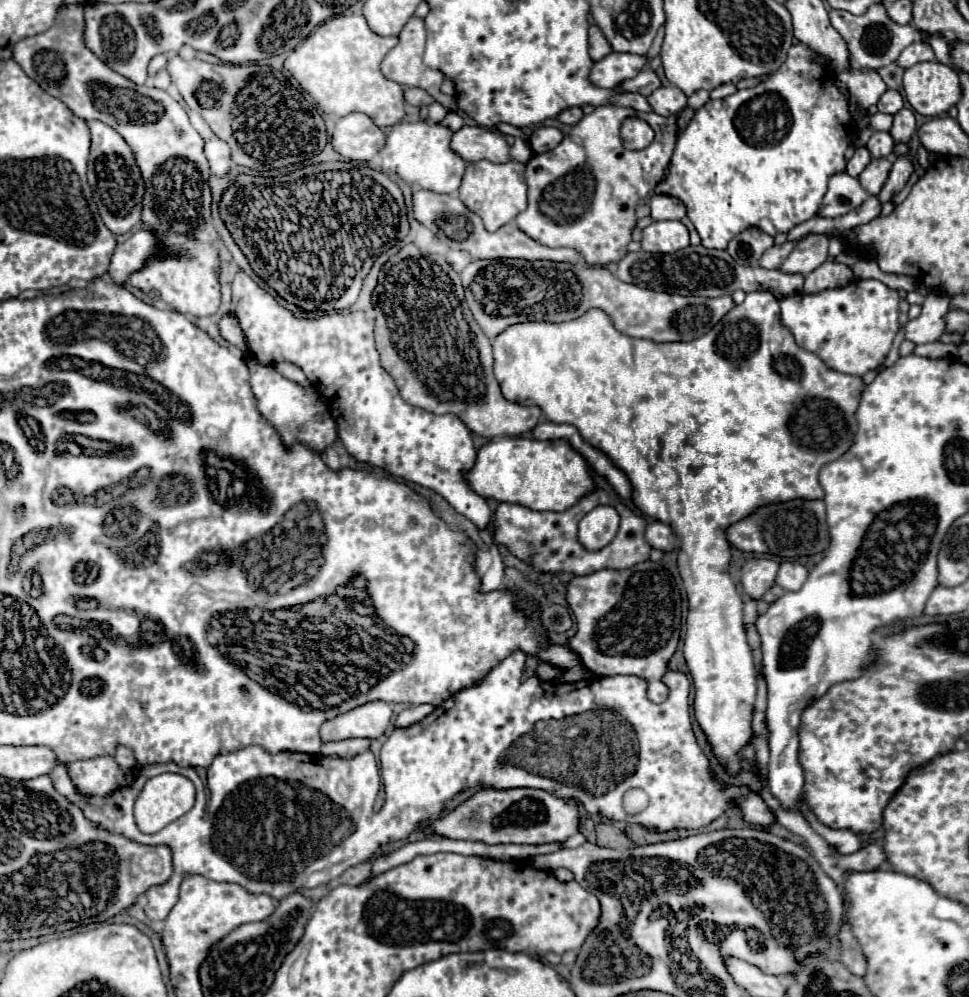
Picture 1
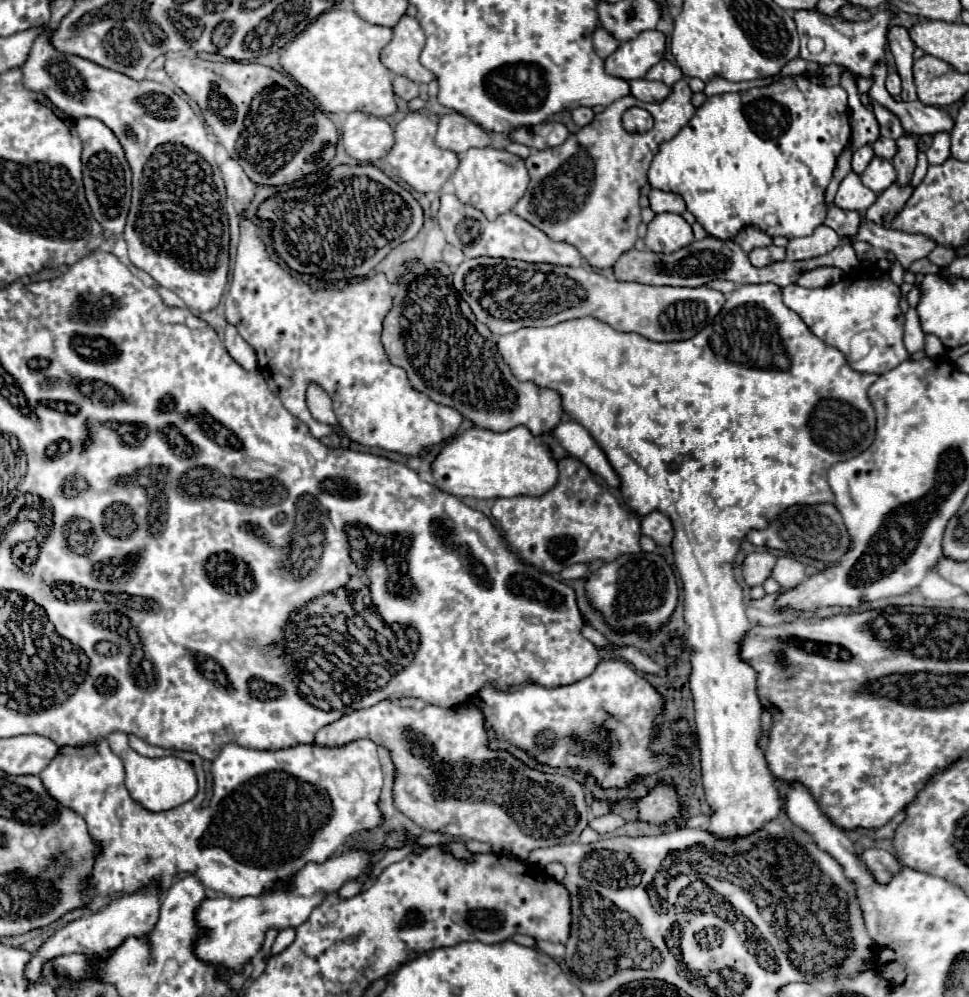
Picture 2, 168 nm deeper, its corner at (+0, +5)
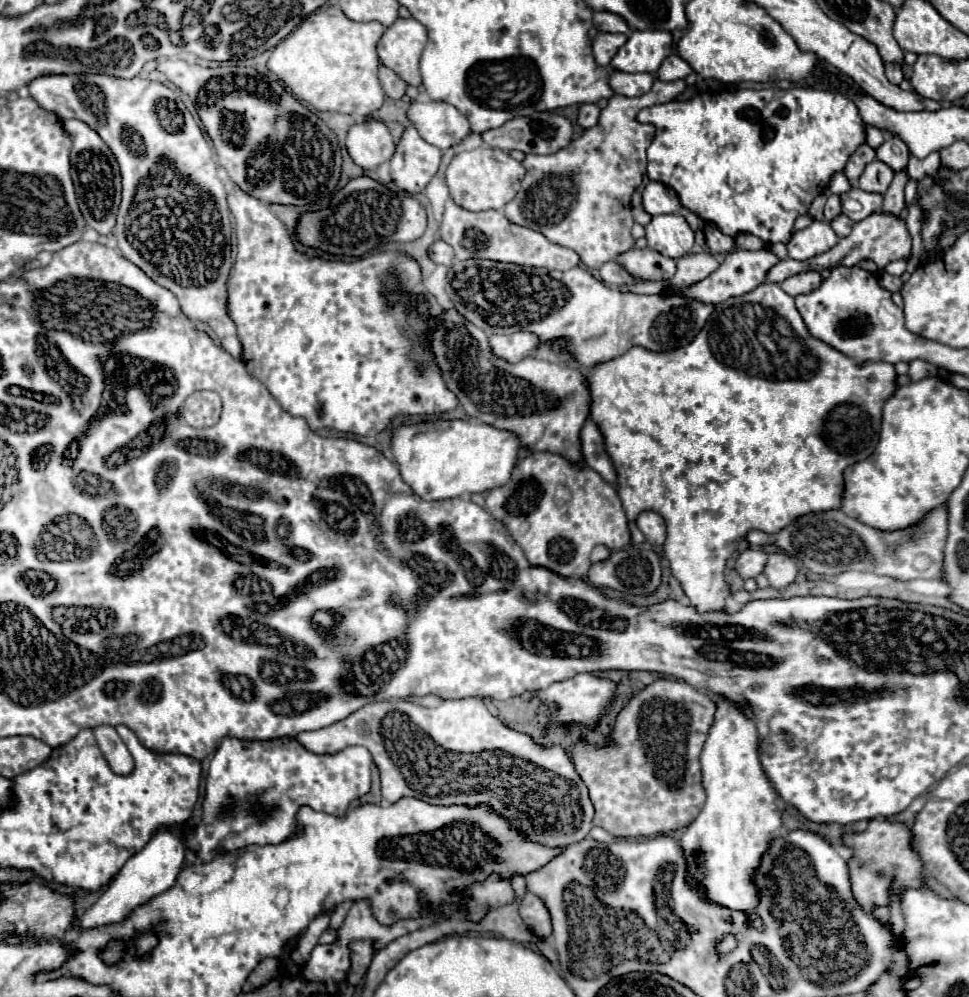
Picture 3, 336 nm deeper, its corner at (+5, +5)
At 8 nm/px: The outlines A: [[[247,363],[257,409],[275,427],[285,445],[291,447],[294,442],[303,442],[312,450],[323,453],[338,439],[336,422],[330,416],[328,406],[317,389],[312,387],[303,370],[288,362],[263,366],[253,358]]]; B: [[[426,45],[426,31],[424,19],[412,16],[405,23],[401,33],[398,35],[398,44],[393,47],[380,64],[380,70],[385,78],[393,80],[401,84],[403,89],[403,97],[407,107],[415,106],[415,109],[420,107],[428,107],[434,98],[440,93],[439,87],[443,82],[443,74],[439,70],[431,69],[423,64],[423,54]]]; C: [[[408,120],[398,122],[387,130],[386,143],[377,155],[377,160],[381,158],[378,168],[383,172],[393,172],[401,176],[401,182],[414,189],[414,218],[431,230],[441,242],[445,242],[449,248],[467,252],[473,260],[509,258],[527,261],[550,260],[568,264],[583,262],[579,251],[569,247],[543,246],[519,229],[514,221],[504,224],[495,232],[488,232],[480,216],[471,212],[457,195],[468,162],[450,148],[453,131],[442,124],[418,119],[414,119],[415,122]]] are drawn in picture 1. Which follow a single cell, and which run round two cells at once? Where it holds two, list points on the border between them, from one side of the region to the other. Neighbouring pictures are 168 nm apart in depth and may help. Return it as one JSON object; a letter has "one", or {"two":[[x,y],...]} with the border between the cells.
{"A":{"two":[[274,365],[284,377],[300,385],[311,387]]},"B":{"two":[[404,87],[421,87],[434,97]]},"C":{"two":[[414,189],[422,188],[437,193],[456,194]]}}

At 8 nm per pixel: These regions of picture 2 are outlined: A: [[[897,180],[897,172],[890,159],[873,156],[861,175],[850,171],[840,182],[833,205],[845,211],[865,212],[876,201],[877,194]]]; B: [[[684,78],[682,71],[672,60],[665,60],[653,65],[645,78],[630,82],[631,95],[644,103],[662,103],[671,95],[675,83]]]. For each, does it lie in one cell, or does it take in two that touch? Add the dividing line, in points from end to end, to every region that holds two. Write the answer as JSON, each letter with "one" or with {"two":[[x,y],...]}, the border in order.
{"A":{"two":[[860,175],[860,180],[876,194]]},"B":{"two":[[644,78],[648,80],[661,80],[673,87]]}}

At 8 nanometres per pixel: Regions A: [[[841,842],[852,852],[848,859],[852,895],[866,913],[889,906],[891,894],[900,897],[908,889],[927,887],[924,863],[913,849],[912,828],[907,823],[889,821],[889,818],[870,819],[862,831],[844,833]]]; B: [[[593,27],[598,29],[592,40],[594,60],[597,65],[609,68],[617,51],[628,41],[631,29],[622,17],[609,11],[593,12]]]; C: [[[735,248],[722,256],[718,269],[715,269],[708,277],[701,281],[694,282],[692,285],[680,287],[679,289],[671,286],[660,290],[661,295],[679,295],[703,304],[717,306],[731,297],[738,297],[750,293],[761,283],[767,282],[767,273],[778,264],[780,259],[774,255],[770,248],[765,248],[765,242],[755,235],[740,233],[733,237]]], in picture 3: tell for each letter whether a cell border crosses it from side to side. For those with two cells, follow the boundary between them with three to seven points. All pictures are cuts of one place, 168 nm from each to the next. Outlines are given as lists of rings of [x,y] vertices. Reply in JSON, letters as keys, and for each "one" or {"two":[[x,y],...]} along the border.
{"A":"one","B":{"two":[[598,32],[626,32],[628,34]]},"C":{"two":[[764,248],[757,250],[734,249]]}}

